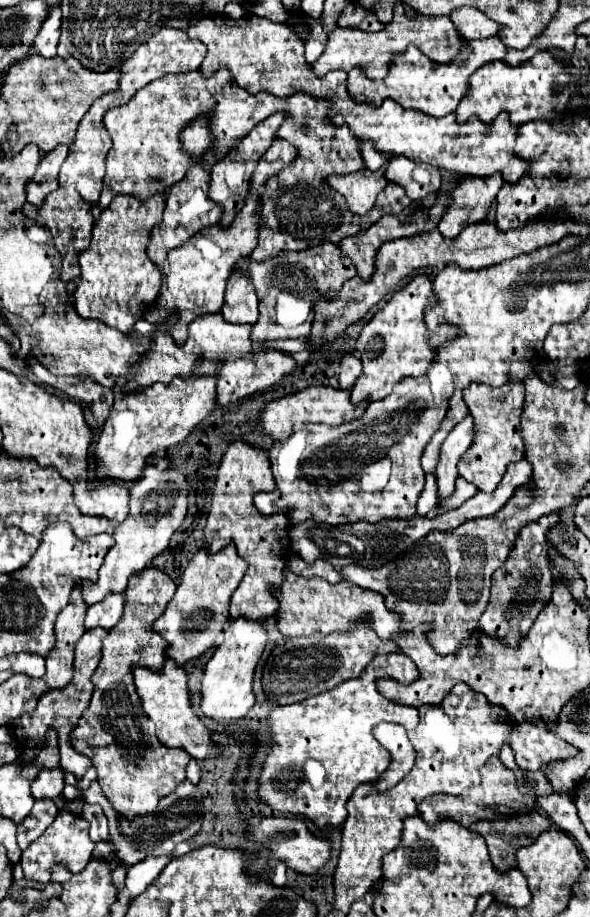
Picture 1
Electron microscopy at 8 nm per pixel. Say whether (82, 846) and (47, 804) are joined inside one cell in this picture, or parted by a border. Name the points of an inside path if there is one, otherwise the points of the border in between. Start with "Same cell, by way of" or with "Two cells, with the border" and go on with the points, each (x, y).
Two cells, with the border (21, 851), (26, 850), (34, 840), (41, 838), (42, 834), (45, 834), (46, 828), (54, 822), (59, 811)

